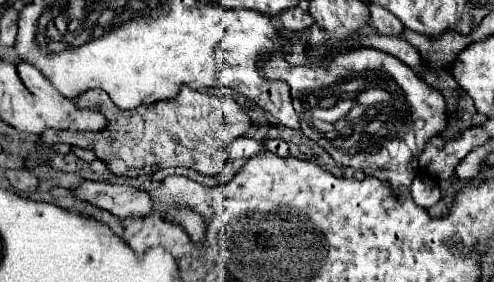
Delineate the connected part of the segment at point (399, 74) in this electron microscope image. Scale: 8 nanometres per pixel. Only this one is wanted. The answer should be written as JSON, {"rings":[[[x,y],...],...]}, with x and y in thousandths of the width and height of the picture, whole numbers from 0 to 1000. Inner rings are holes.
{"rings":[[[767,174],[698,181],[674,195],[662,230],[609,238],[585,230],[573,188],[557,188],[540,216],[524,223],[524,252],[532,252],[532,273],[540,280],[565,280],[585,301],[593,379],[609,429],[609,465],[650,514],[682,571],[682,585],[735,606],[739,621],[763,621],[763,635],[783,649],[796,684],[832,663],[844,621],[848,535],[856,535],[872,486],[893,472],[905,443],[897,337],[848,280],[832,238]]]}

